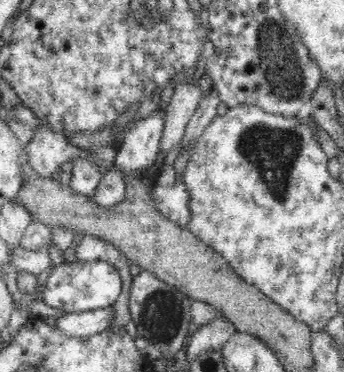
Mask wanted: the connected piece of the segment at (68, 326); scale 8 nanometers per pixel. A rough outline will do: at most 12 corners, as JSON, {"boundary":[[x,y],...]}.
{"boundary":[[107,306],[66,312],[52,322],[82,338],[105,331],[115,319]]}

